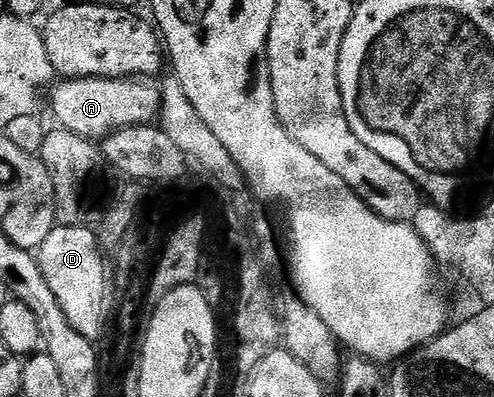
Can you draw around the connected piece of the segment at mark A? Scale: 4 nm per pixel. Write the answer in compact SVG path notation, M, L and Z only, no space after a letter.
M73 77L61 80L50 89L55 124L89 139L103 139L127 125L147 125L161 112L161 90L152 84L151 80L135 77Z

